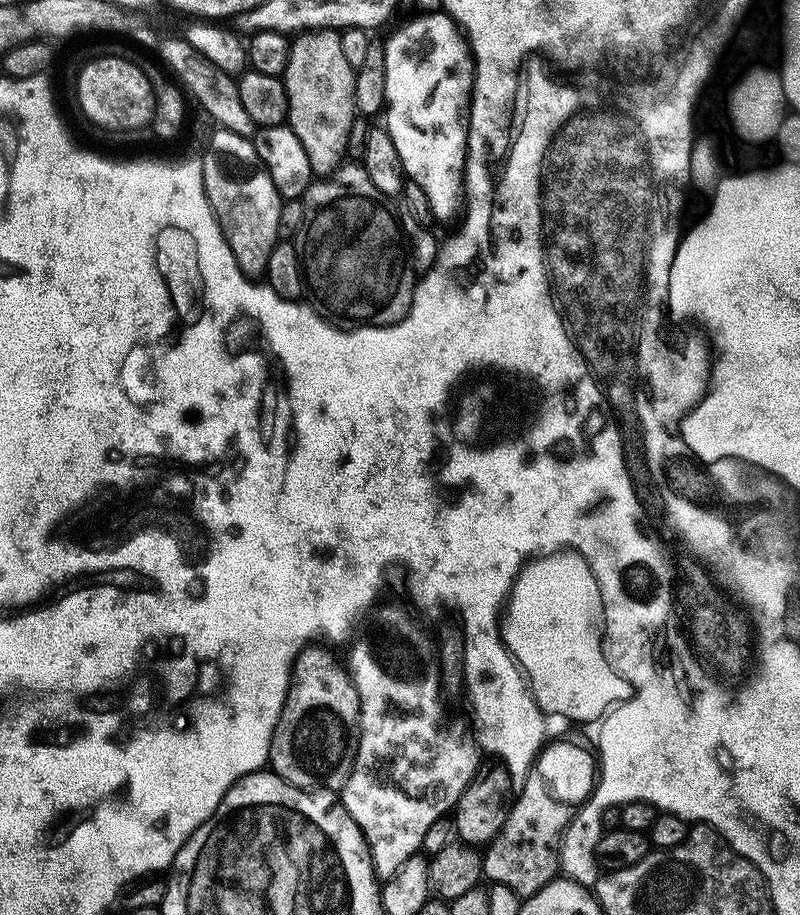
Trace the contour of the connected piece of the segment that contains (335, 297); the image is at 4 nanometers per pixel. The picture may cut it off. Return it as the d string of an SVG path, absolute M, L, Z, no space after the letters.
M345 162L335 168L330 176L313 179L302 199L302 267L307 287L320 299L319 307L333 321L344 326L384 328L400 321L412 305L418 273L412 263L409 237L406 232L404 236L400 216L392 205L395 203L384 196L382 190L374 186L374 182L370 182L370 174L366 174L364 167L356 162Z

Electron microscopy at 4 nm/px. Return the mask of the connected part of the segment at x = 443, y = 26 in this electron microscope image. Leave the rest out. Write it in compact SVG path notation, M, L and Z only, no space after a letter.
M439 10L417 15L398 25L382 44L386 70L382 124L390 138L394 138L394 150L398 150L405 177L422 188L430 212L440 220L448 220L462 204L464 160L468 156L466 113L468 101L472 99L474 61L463 31L447 12Z

